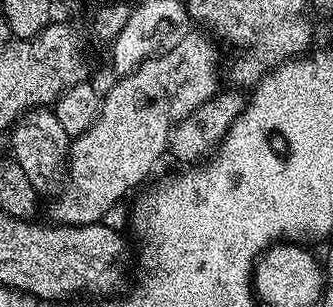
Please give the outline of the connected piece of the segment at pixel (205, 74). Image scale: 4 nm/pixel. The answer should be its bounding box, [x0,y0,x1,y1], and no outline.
[52,31,222,225]

